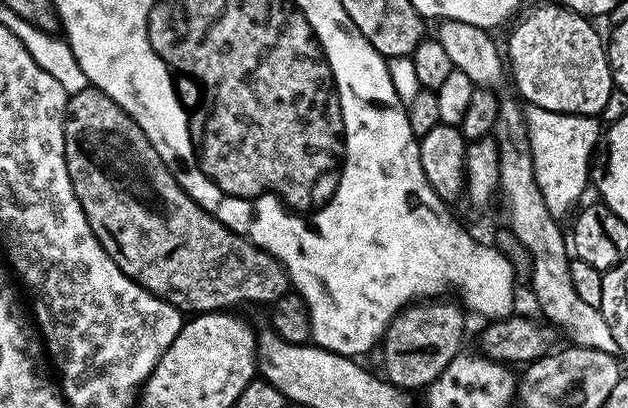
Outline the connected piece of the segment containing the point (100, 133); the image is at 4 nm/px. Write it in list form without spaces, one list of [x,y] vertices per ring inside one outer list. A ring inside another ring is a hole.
[[[89,87],[69,96],[68,108],[64,118],[64,154],[66,155],[66,167],[70,175],[70,183],[74,187],[74,195],[90,223],[90,231],[94,231],[94,235],[98,239],[98,243],[102,243],[106,255],[110,255],[110,259],[114,259],[114,263],[118,263],[118,267],[124,274],[130,280],[138,282],[142,288],[150,291],[155,297],[164,298],[173,307],[183,311],[185,314],[199,315],[224,311],[229,307],[236,307],[232,305],[242,304],[243,301],[265,301],[265,303],[271,303],[277,301],[283,293],[289,292],[290,282],[288,280],[288,272],[284,270],[284,264],[278,259],[274,259],[265,249],[260,249],[252,241],[247,241],[246,238],[240,237],[232,230],[226,228],[217,217],[213,217],[211,213],[205,211],[176,182],[174,175],[168,169],[168,164],[160,158],[158,151],[154,151],[154,147],[150,143],[150,139],[142,131],[142,127],[138,127],[138,123],[133,117],[122,107],[118,107],[118,103],[114,103],[114,99],[110,99],[110,95],[106,95],[101,89]]]

